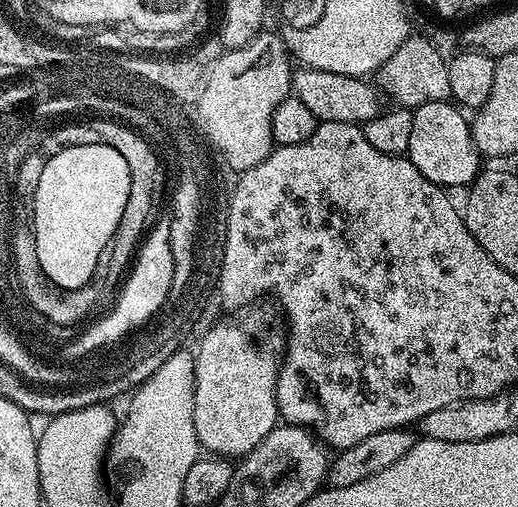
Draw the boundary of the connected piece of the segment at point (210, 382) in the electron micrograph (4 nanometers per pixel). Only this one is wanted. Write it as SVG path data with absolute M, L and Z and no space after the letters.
M264 297L242 307L234 320L216 327L204 341L199 371L194 371L194 433L205 452L221 457L243 457L253 451L278 425L276 382L282 356L288 350L288 325L279 303Z

